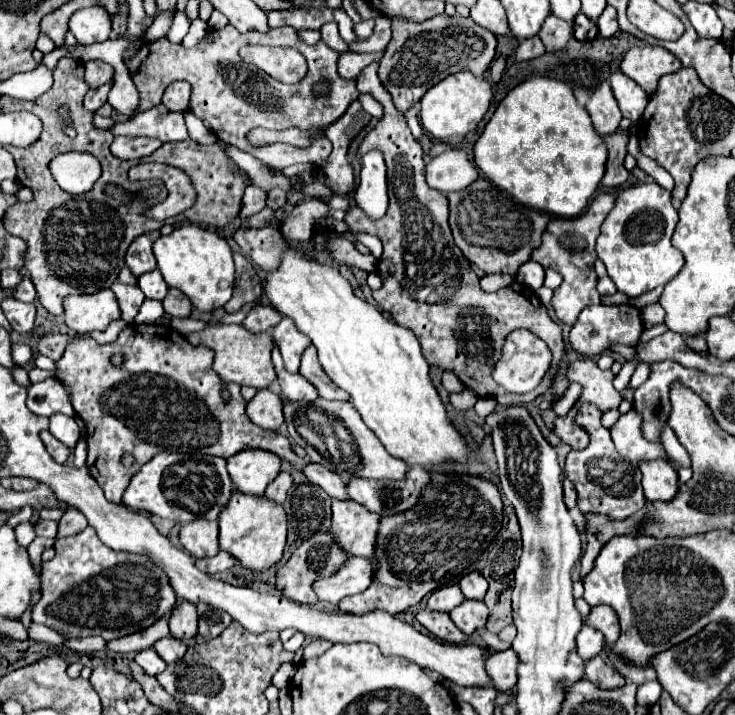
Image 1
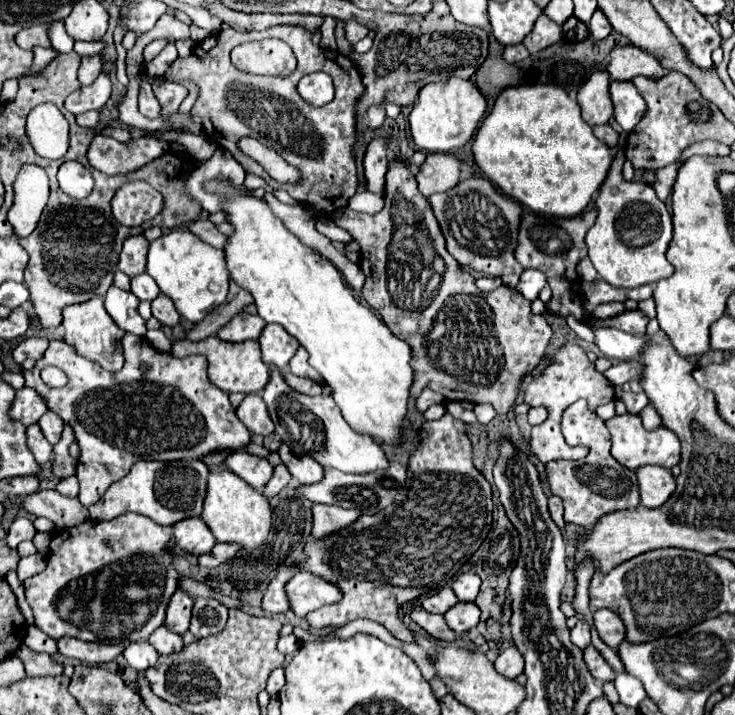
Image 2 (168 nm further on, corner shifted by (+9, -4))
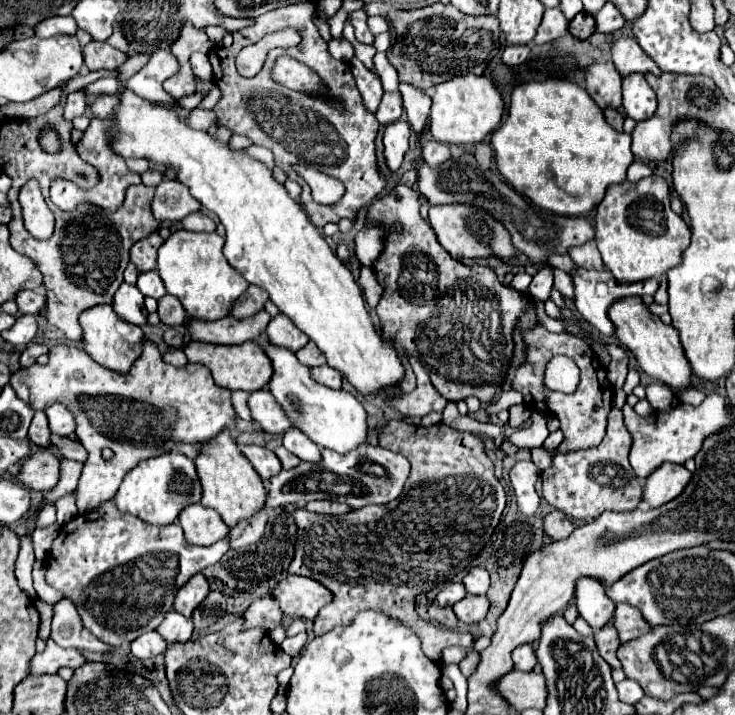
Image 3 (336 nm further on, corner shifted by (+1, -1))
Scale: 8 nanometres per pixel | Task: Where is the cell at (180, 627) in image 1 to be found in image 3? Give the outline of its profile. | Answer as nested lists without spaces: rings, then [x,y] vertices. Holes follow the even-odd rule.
[[[197,573],[179,589],[173,607],[185,617],[191,617],[193,609],[207,597],[207,593],[209,593],[209,581],[205,579],[205,575]]]

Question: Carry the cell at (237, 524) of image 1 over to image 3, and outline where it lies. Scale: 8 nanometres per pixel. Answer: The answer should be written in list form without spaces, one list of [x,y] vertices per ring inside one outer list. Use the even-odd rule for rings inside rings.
[[[223,429],[209,441],[197,443],[197,451],[199,451],[199,457],[195,459],[195,467],[203,487],[203,497],[201,497],[203,507],[215,509],[229,527],[235,527],[237,521],[247,519],[255,515],[255,511],[263,509],[267,489],[263,481],[257,477],[253,465],[237,449],[233,437],[229,435],[229,429]]]

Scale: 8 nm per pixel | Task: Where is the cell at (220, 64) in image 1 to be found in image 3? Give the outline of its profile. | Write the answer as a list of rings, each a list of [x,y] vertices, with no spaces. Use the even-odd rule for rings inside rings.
[[[311,1],[295,3],[289,7],[281,7],[275,11],[269,11],[255,19],[253,25],[243,27],[235,31],[235,41],[229,49],[225,47],[213,47],[209,51],[209,61],[213,65],[213,79],[217,87],[221,89],[223,97],[215,107],[217,121],[225,127],[229,127],[235,133],[243,133],[253,139],[255,145],[263,145],[273,151],[275,163],[283,167],[283,171],[297,181],[303,181],[299,175],[293,173],[293,165],[307,165],[313,167],[325,175],[337,177],[345,183],[347,191],[343,199],[333,207],[323,207],[311,199],[311,189],[303,181],[303,193],[301,203],[313,221],[313,225],[325,225],[325,223],[339,223],[341,219],[355,221],[359,211],[365,209],[377,195],[383,193],[387,179],[377,167],[375,157],[375,137],[379,123],[373,113],[369,113],[363,107],[363,99],[355,87],[355,79],[351,75],[351,67],[345,61],[337,61],[327,51],[327,43],[321,39],[315,23],[313,23],[315,5]],[[279,27],[295,27],[303,33],[303,41],[291,49],[289,55],[303,61],[307,67],[315,69],[323,83],[327,85],[329,93],[335,93],[335,97],[343,97],[345,111],[327,109],[327,105],[321,105],[323,101],[311,101],[309,97],[303,97],[303,93],[293,93],[291,89],[281,89],[281,85],[275,85],[269,75],[255,75],[251,79],[241,77],[235,69],[235,57],[237,53],[257,43],[265,33],[271,33]]]

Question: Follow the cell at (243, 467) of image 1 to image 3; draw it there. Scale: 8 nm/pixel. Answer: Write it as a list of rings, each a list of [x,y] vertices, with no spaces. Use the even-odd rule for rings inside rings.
[[[243,445],[241,453],[251,461],[251,465],[255,467],[255,471],[259,473],[259,477],[263,481],[271,479],[273,475],[277,475],[281,471],[281,461],[277,459],[277,455],[273,451],[269,451],[267,447],[257,447],[257,445]]]

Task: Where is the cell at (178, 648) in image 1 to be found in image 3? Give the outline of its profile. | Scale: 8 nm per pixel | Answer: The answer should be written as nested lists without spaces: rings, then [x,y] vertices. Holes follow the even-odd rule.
[[[171,609],[165,615],[163,623],[159,625],[157,633],[165,637],[167,645],[171,645],[175,641],[189,641],[191,639],[191,633],[193,633],[193,621],[187,619],[185,615],[177,613],[175,609]]]

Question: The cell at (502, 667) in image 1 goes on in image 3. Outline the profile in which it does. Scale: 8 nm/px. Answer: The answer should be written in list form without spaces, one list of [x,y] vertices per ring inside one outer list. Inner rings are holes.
[[[529,643],[519,645],[519,647],[513,651],[513,663],[515,663],[515,669],[517,669],[517,671],[533,671],[533,667],[535,667],[535,663],[537,663],[533,645],[529,645]]]

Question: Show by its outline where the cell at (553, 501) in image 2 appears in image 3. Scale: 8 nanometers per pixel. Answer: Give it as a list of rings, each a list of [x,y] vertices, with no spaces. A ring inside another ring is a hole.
[[[557,509],[551,511],[549,515],[545,515],[545,519],[543,519],[543,535],[545,535],[547,543],[565,539],[571,531],[573,531],[571,521],[563,513],[559,513]]]

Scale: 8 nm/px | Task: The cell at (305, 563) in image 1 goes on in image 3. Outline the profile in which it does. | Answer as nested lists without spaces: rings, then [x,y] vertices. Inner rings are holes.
[[[271,595],[261,597],[249,605],[249,609],[243,613],[243,629],[253,629],[259,627],[267,633],[271,633],[277,625],[283,621],[281,609],[275,605],[275,599]]]

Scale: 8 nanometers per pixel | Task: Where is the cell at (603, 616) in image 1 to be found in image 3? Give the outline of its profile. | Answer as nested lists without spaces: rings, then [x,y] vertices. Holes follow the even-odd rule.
[[[617,603],[615,609],[615,627],[619,631],[621,643],[627,643],[631,639],[641,637],[651,629],[651,625],[643,619],[641,611],[629,603]]]

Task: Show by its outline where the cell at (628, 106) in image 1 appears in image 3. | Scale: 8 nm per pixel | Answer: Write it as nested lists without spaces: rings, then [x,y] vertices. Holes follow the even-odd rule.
[[[635,73],[623,77],[623,109],[625,115],[635,121],[643,121],[655,113],[657,97],[645,81],[645,75]]]

